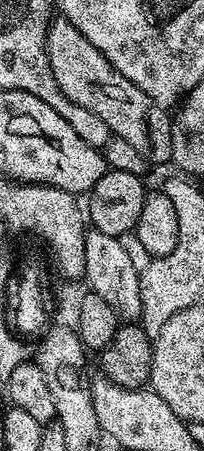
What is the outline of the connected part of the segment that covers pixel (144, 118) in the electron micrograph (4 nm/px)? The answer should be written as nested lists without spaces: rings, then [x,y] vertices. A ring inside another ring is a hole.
[[[61,17],[51,18],[50,28],[46,34],[46,56],[52,69],[52,77],[56,77],[56,85],[60,85],[60,93],[64,93],[68,101],[76,101],[80,109],[88,109],[88,113],[96,113],[96,117],[100,117],[100,121],[108,125],[111,136],[124,137],[124,141],[130,142],[140,152],[140,157],[146,159],[147,164],[171,162],[171,112],[167,108],[156,105],[156,101],[152,101],[152,97],[148,97],[144,89],[132,85],[132,81],[128,81],[128,77],[124,77],[124,73],[120,73],[120,69],[116,69],[112,61],[108,61],[108,57],[104,57],[104,53],[100,53],[100,49],[96,49],[92,41],[88,41],[88,37],[84,37],[84,33],[80,33],[80,29],[72,25],[72,21]]]

